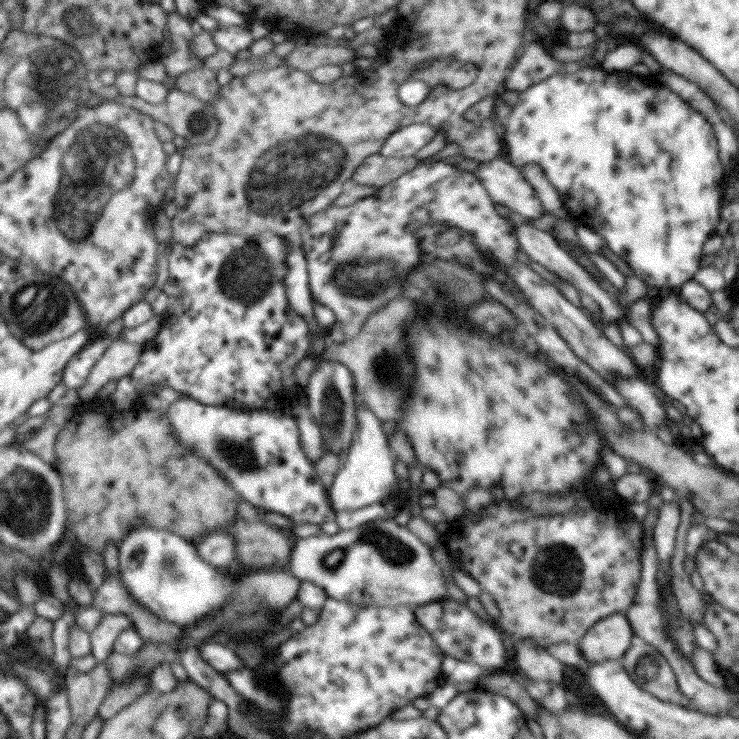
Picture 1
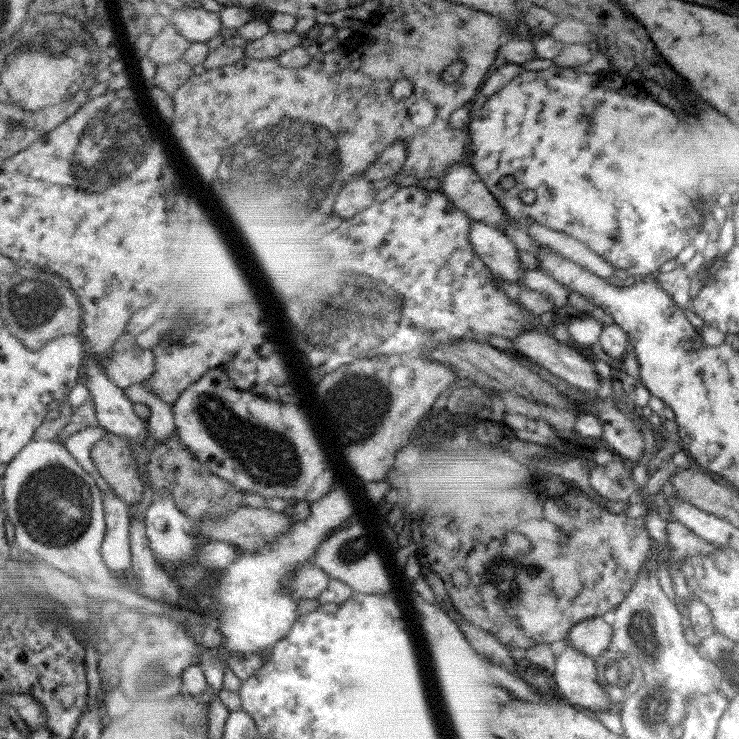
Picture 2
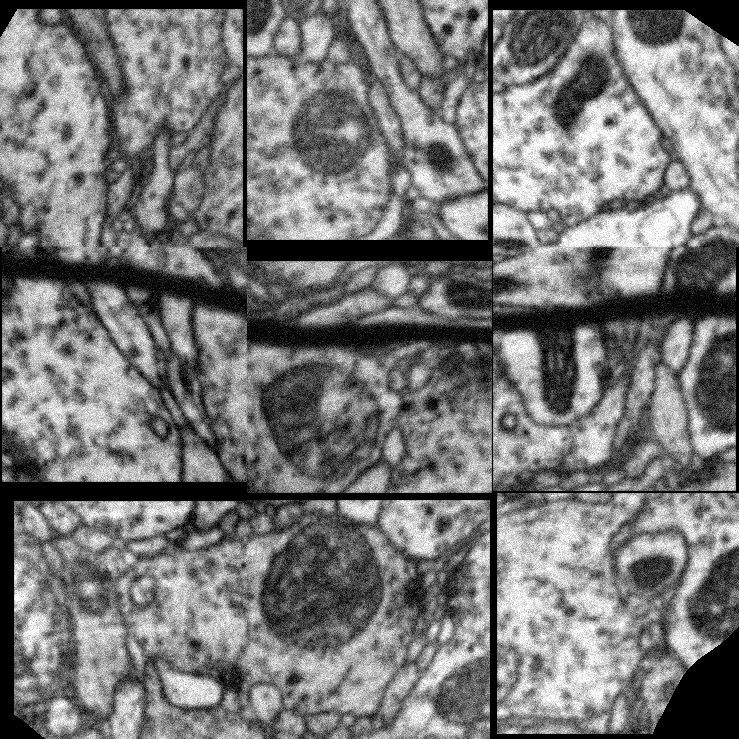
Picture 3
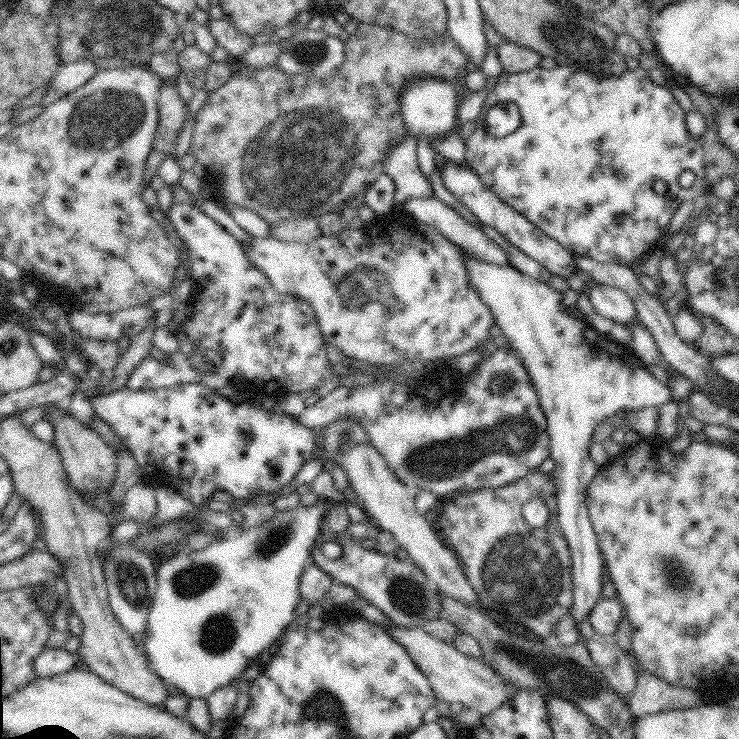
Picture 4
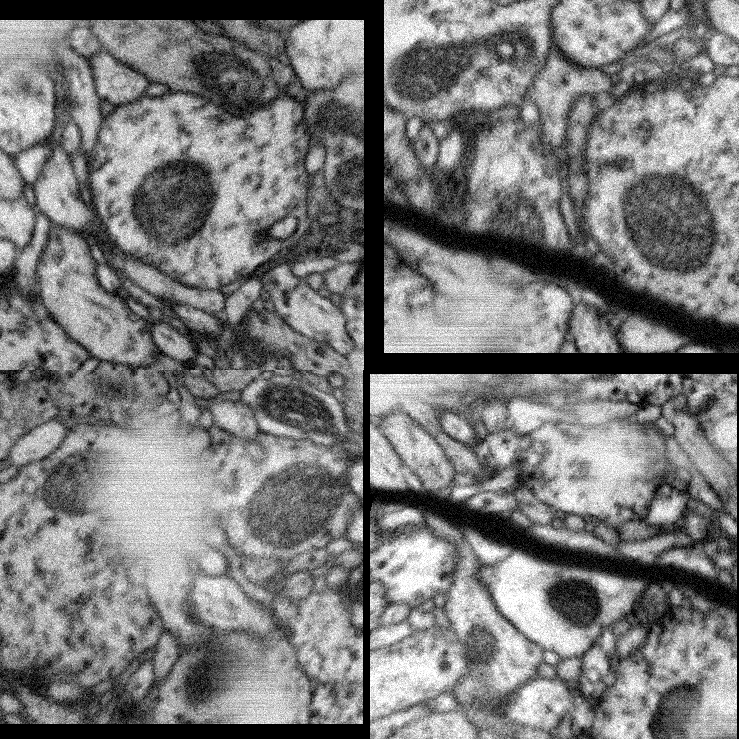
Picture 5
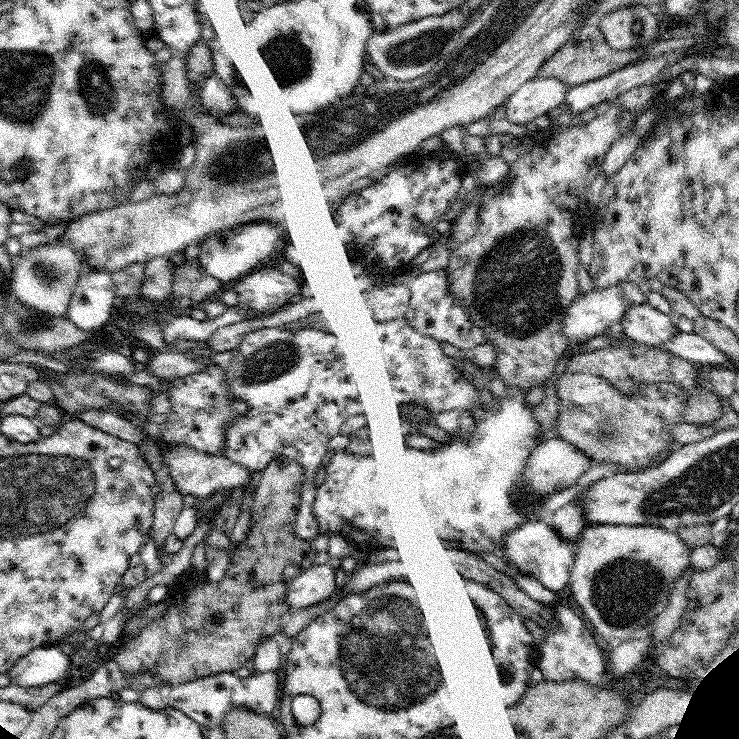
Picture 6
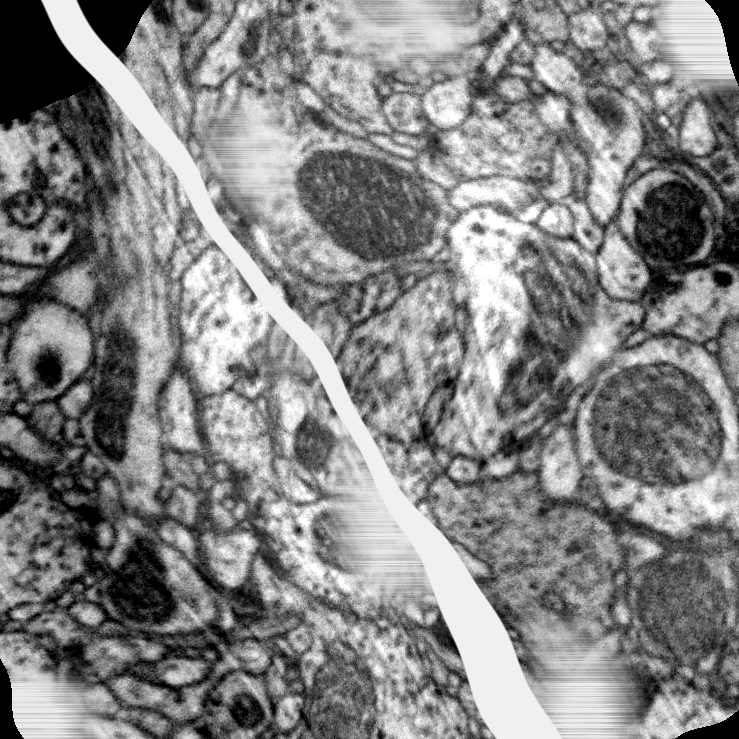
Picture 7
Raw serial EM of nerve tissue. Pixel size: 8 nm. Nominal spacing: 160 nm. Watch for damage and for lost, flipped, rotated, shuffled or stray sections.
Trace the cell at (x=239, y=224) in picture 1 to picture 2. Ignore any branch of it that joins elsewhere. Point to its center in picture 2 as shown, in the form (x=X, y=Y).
(x=257, y=154)

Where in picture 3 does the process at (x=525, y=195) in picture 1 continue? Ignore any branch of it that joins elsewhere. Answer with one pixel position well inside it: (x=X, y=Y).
(x=202, y=469)

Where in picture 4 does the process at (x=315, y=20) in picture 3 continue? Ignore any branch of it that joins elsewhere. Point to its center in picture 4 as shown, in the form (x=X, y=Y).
(x=579, y=383)

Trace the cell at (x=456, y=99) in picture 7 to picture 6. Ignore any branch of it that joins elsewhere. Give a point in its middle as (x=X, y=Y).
(x=647, y=327)

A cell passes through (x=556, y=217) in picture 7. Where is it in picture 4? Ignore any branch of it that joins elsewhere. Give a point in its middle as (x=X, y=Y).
(x=430, y=212)

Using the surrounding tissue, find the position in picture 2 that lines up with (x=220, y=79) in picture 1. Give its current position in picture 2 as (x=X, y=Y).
(x=203, y=68)

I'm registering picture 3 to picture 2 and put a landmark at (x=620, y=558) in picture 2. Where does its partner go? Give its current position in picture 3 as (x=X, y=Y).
(x=230, y=100)

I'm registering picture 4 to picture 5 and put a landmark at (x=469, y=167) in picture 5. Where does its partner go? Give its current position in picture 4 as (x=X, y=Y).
(x=473, y=532)

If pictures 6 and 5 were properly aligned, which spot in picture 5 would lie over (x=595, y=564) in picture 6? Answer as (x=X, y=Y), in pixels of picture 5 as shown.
(x=17, y=115)

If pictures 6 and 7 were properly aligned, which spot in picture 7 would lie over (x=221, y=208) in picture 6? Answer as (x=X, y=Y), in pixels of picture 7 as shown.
(x=147, y=434)

